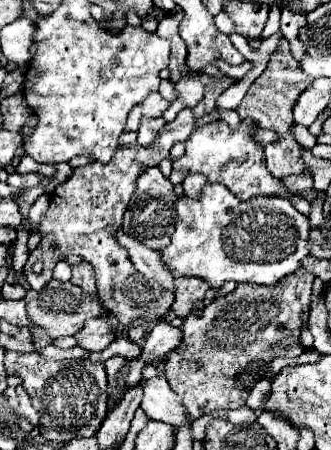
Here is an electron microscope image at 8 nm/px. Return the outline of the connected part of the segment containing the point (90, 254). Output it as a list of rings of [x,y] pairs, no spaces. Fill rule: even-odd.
[[[186,107],[172,123],[166,123],[162,127],[162,133],[158,133],[158,137],[150,145],[144,147],[140,143],[132,143],[126,147],[118,147],[110,163],[102,165],[94,161],[90,165],[74,169],[70,179],[54,189],[50,207],[42,215],[42,243],[30,253],[24,267],[24,275],[32,289],[38,291],[52,279],[52,269],[60,259],[66,259],[68,255],[80,255],[94,265],[100,303],[110,315],[118,319],[118,323],[136,323],[144,319],[146,323],[152,323],[156,319],[162,319],[174,303],[174,293],[166,293],[166,289],[162,289],[158,283],[140,277],[132,261],[128,259],[126,249],[122,249],[114,239],[114,233],[122,227],[122,215],[134,193],[136,177],[146,167],[156,167],[162,159],[166,159],[174,143],[186,141],[194,129],[196,121],[192,117],[192,109]],[[36,261],[44,263],[44,271],[40,275],[32,273],[32,263]]]

